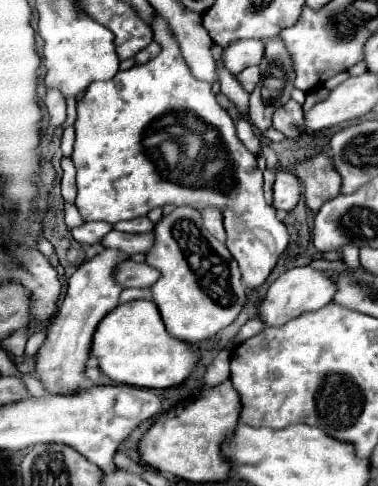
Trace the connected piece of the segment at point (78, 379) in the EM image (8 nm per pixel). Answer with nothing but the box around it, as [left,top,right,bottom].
[37,250,127,394]

